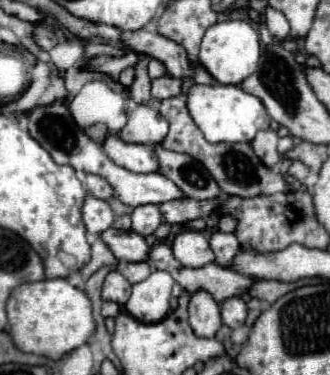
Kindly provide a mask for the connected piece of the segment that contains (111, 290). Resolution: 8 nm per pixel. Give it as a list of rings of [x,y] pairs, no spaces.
[[[111,271],[103,283],[103,301],[125,305],[129,299],[129,291],[131,291],[131,283],[119,271]]]

